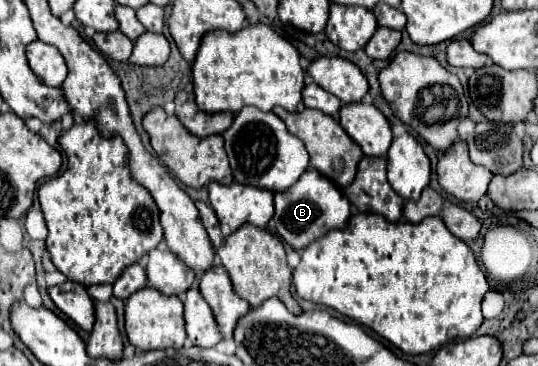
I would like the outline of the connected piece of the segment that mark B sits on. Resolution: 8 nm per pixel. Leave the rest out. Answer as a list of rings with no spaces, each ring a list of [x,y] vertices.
[[[307,168],[303,176],[285,192],[275,194],[275,230],[277,234],[291,244],[295,250],[307,248],[313,240],[327,234],[331,228],[345,228],[347,220],[351,218],[351,204],[343,192],[331,184],[325,176],[321,176],[315,168]]]

